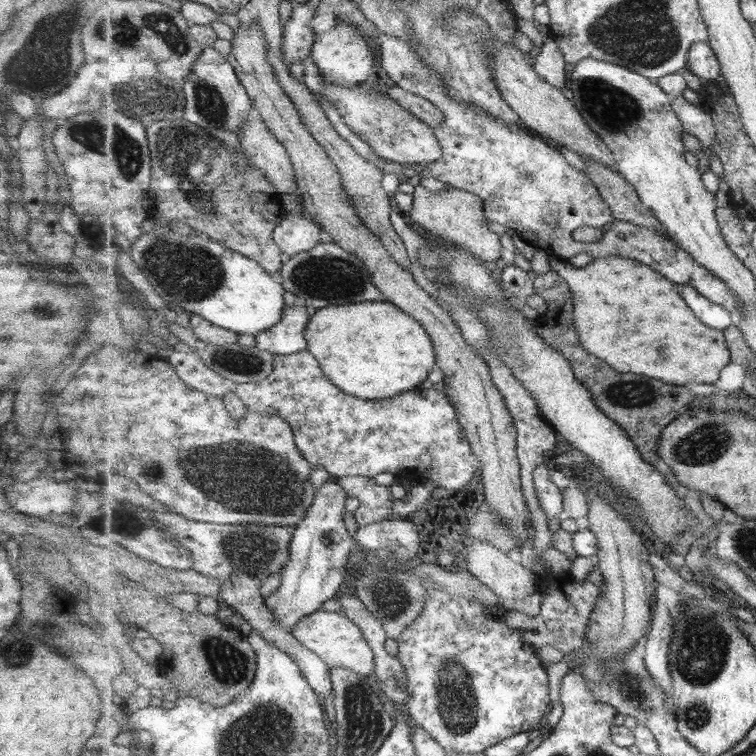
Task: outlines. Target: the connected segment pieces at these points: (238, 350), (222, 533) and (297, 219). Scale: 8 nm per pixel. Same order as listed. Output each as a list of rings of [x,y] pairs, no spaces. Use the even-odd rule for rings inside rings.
[[[174,324],[175,334],[180,338],[181,342],[189,347],[193,347],[198,356],[205,364],[208,364],[215,373],[222,374],[228,379],[233,379],[235,382],[259,382],[267,378],[274,369],[274,362],[276,356],[272,352],[261,350],[256,345],[254,347],[247,347],[235,343],[233,345],[215,346],[207,344],[196,335],[196,332],[190,328],[183,328]]]
[[[153,509],[151,511],[154,513],[156,522],[164,525],[164,532],[168,532],[170,536],[176,536],[180,545],[188,548],[195,563],[193,571],[203,576],[211,576],[220,582],[221,590],[217,597],[241,612],[252,629],[268,638],[268,642],[288,652],[322,700],[327,696],[335,698],[331,678],[332,668],[318,654],[301,645],[292,634],[285,632],[277,624],[273,615],[268,613],[263,594],[259,592],[266,578],[275,574],[281,575],[289,563],[294,528],[283,525],[253,526],[251,523],[244,525],[202,523],[189,520],[188,517],[171,511]]]
[[[301,209],[291,212],[281,224],[276,226],[274,239],[280,249],[289,257],[299,255],[321,243],[322,227],[313,222],[312,217]]]

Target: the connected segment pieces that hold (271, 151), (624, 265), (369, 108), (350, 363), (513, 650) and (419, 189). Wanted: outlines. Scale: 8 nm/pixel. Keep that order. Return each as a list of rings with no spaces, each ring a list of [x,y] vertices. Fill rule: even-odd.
[[[256,113],[250,117],[248,123],[244,124],[240,134],[241,149],[243,149],[243,153],[247,157],[252,159],[252,164],[255,167],[259,167],[274,182],[281,194],[293,193],[295,196],[299,196],[300,192],[298,192],[295,169],[291,162],[291,157],[289,157],[285,146],[273,136],[273,131]]]
[[[550,255],[548,262],[551,270],[557,271],[568,282],[573,302],[577,302],[574,304],[574,316],[577,320],[577,332],[581,332],[581,344],[585,344],[589,352],[601,356],[619,372],[637,372],[659,378],[667,384],[681,386],[691,380],[713,385],[719,380],[721,370],[731,364],[732,352],[728,347],[725,331],[703,324],[685,304],[683,296],[679,294],[679,286],[669,282],[653,268],[641,264],[641,261],[627,256],[602,256],[595,258],[585,268],[577,268],[567,260]]]
[[[323,79],[323,89],[319,97],[325,96],[325,100],[329,100],[333,108],[343,116],[344,122],[357,132],[379,157],[387,161],[412,167],[414,164],[428,165],[443,157],[444,150],[434,129],[410,111],[403,109],[397,101],[387,97],[384,86],[370,83],[369,81],[357,87],[346,88]]]
[[[389,301],[333,305],[316,309],[304,333],[308,339],[307,350],[320,362],[329,380],[343,392],[365,400],[388,399],[427,385],[429,372],[436,368],[435,345],[424,325]]]
[[[429,592],[427,604],[425,604],[425,610],[421,612],[421,617],[417,618],[417,621],[409,626],[409,629],[405,629],[403,635],[396,641],[399,648],[397,657],[399,657],[399,660],[401,660],[407,669],[407,692],[409,692],[409,699],[405,701],[405,706],[409,710],[408,713],[412,717],[414,724],[421,725],[425,730],[428,730],[431,736],[448,750],[449,754],[453,752],[460,752],[461,754],[484,753],[488,748],[516,734],[532,731],[537,728],[540,730],[542,728],[542,726],[539,726],[541,720],[547,718],[547,714],[550,712],[549,674],[545,672],[545,666],[535,656],[537,648],[523,639],[523,631],[509,627],[509,622],[505,621],[504,616],[498,616],[488,606],[479,603],[475,595],[473,597],[463,597],[457,594],[447,594],[447,592]]]
[[[419,184],[414,187],[412,207],[409,218],[425,231],[445,237],[447,242],[469,249],[487,262],[501,258],[503,246],[499,234],[489,230],[484,200],[480,196],[455,187],[437,192]]]

